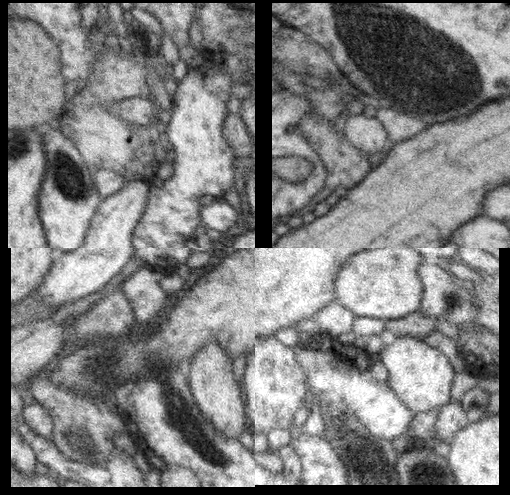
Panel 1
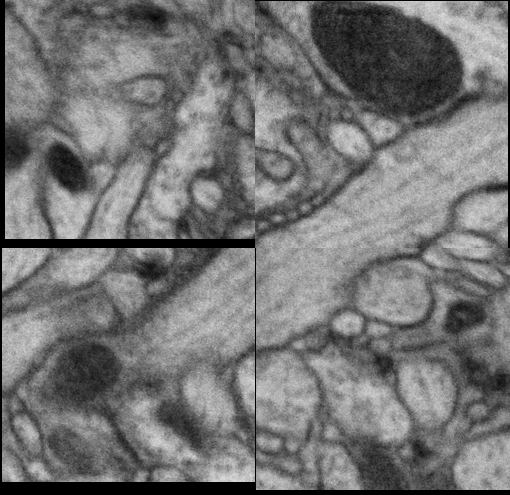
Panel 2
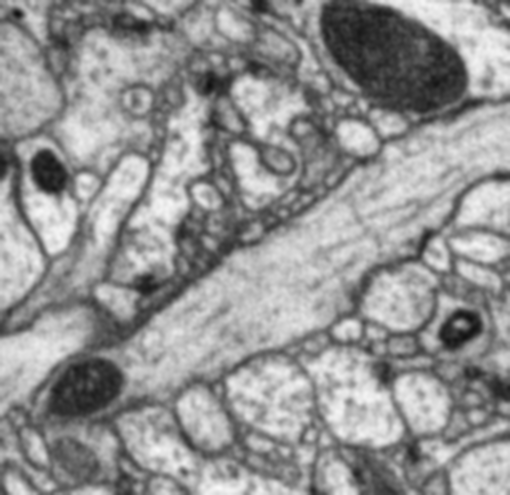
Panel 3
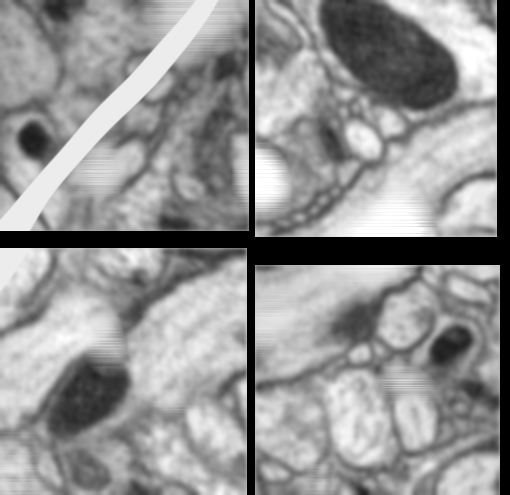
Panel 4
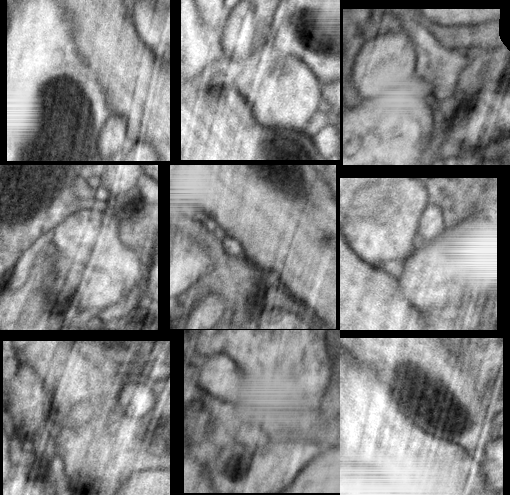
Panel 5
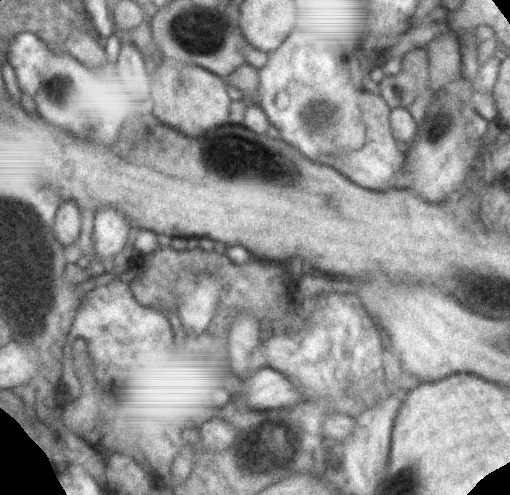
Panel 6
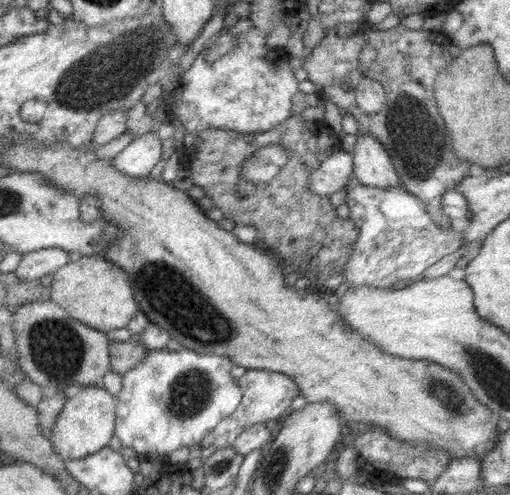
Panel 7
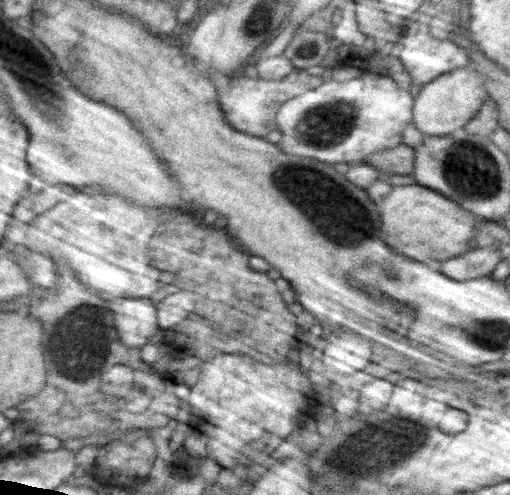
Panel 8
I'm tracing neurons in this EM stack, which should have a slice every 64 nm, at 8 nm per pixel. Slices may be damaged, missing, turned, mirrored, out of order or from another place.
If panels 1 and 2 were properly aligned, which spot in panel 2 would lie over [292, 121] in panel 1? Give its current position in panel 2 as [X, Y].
[277, 118]

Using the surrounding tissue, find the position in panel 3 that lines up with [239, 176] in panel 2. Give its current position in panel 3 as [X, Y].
[238, 181]

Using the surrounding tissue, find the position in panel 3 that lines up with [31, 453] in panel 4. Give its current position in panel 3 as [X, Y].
[21, 440]

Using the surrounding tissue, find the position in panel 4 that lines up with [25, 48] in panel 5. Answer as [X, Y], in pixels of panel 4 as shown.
[489, 54]

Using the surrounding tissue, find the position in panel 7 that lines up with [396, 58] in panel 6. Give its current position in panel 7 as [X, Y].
[194, 491]

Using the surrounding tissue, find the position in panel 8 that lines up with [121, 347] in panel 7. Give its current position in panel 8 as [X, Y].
[401, 169]

